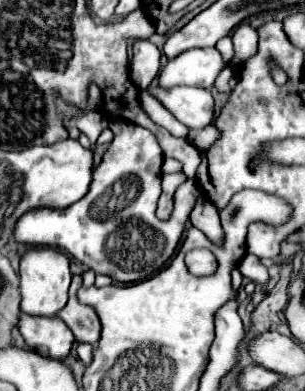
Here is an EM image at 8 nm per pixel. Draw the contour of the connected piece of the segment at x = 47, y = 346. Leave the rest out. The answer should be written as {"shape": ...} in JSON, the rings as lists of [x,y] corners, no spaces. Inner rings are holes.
{"shape":[[[21,312],[17,328],[31,350],[55,360],[65,360],[75,340],[67,324],[59,318],[29,316]]]}

